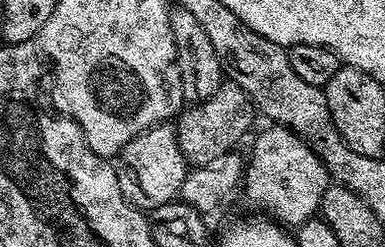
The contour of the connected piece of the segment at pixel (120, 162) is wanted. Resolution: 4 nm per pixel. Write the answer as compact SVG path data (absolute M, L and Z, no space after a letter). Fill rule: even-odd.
M170 122L159 123L141 132L133 141L123 146L117 156L115 172L128 201L140 211L149 213L161 205L172 202L182 192L189 164L181 153L175 136L175 128Z

